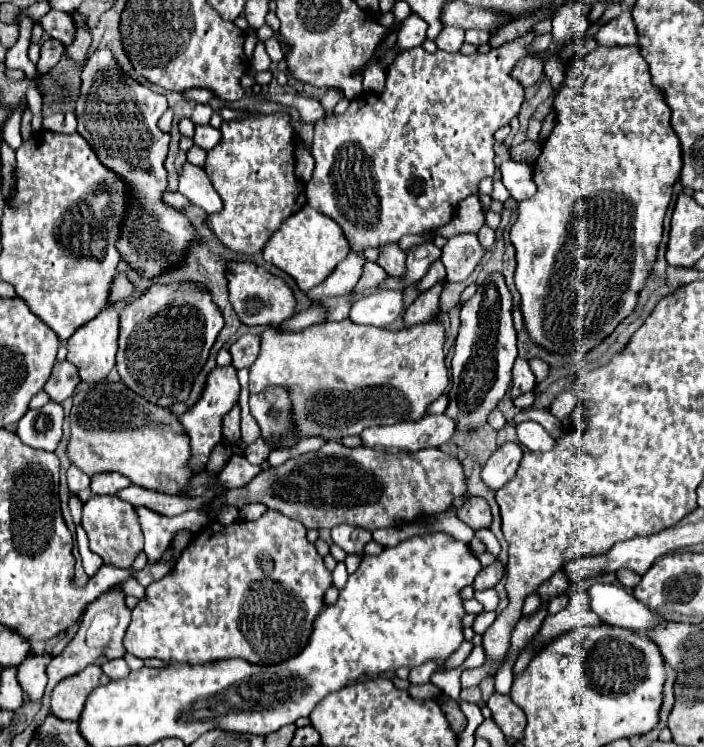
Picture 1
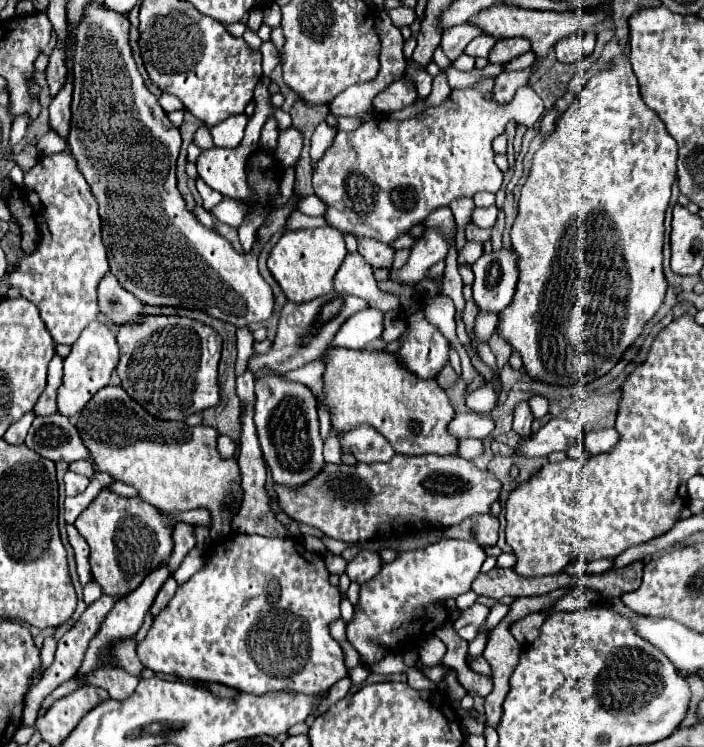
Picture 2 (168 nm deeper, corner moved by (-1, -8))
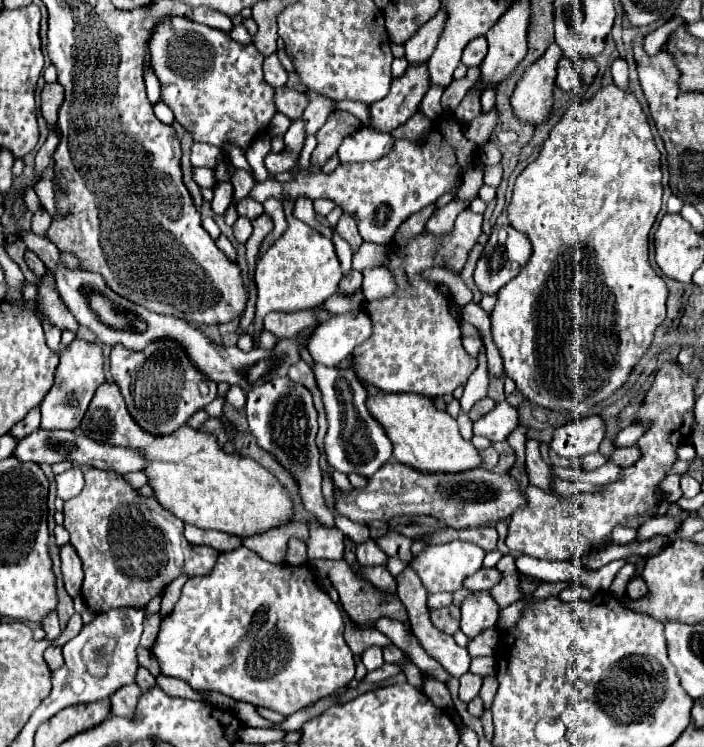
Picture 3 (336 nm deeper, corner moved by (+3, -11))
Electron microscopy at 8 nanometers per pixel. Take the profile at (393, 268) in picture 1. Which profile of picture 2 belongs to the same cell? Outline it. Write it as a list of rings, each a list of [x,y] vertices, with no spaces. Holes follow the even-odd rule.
[[[358,239],[358,253],[374,267],[374,269],[392,269],[394,249],[386,243],[372,239]]]

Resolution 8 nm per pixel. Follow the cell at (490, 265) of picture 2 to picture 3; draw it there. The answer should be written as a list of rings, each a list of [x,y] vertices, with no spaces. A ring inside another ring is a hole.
[[[510,224],[494,226],[494,230],[484,246],[484,252],[476,264],[476,270],[474,270],[474,282],[476,282],[478,290],[482,294],[498,294],[498,290],[504,284],[508,284],[522,270],[522,266],[528,262],[530,254],[532,254],[532,244],[524,232],[512,228]]]

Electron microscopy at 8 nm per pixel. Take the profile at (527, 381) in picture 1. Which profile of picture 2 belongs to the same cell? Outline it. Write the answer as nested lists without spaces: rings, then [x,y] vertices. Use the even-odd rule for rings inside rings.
[[[518,401],[516,403],[516,409],[514,409],[514,431],[522,437],[528,437],[532,431],[530,431],[530,425],[532,425],[532,411],[530,411],[530,405],[526,401]]]

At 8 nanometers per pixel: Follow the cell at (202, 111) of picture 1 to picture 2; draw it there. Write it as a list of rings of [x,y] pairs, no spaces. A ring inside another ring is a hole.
[[[206,125],[198,127],[198,131],[194,133],[194,143],[200,147],[200,149],[208,149],[208,147],[214,147],[214,141],[212,141],[212,135],[208,131]]]

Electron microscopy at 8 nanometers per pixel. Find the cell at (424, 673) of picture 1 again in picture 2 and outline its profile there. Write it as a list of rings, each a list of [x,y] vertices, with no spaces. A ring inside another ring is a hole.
[[[424,637],[424,641],[420,641],[418,645],[418,653],[420,653],[420,663],[428,669],[428,667],[436,667],[442,663],[442,657],[446,653],[446,645],[436,637]]]

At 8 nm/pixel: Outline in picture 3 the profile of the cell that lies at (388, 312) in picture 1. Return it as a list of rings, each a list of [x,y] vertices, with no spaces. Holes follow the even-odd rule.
[[[362,310],[340,314],[332,320],[322,322],[310,336],[308,350],[314,362],[324,366],[336,366],[346,360],[356,348],[372,334],[372,324]]]

